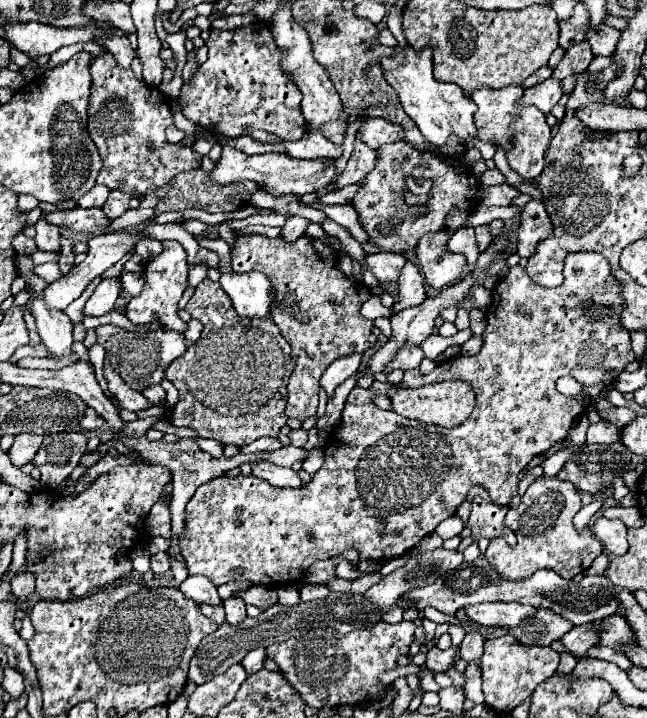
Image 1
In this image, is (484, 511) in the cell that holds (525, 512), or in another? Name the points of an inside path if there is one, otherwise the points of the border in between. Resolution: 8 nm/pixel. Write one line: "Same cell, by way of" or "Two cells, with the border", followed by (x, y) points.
Two cells, with the border (490, 540), (501, 539), (511, 546), (517, 543), (516, 534), (509, 527), (506, 527), (504, 523), (509, 507)

